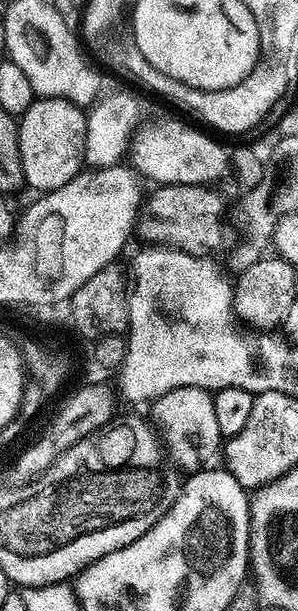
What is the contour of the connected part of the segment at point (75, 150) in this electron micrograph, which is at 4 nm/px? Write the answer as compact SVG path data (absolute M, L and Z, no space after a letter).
M37 97L23 115L18 116L19 144L21 145L21 169L23 182L35 193L46 193L61 189L79 172L85 164L85 133L87 132L87 111L67 99Z

